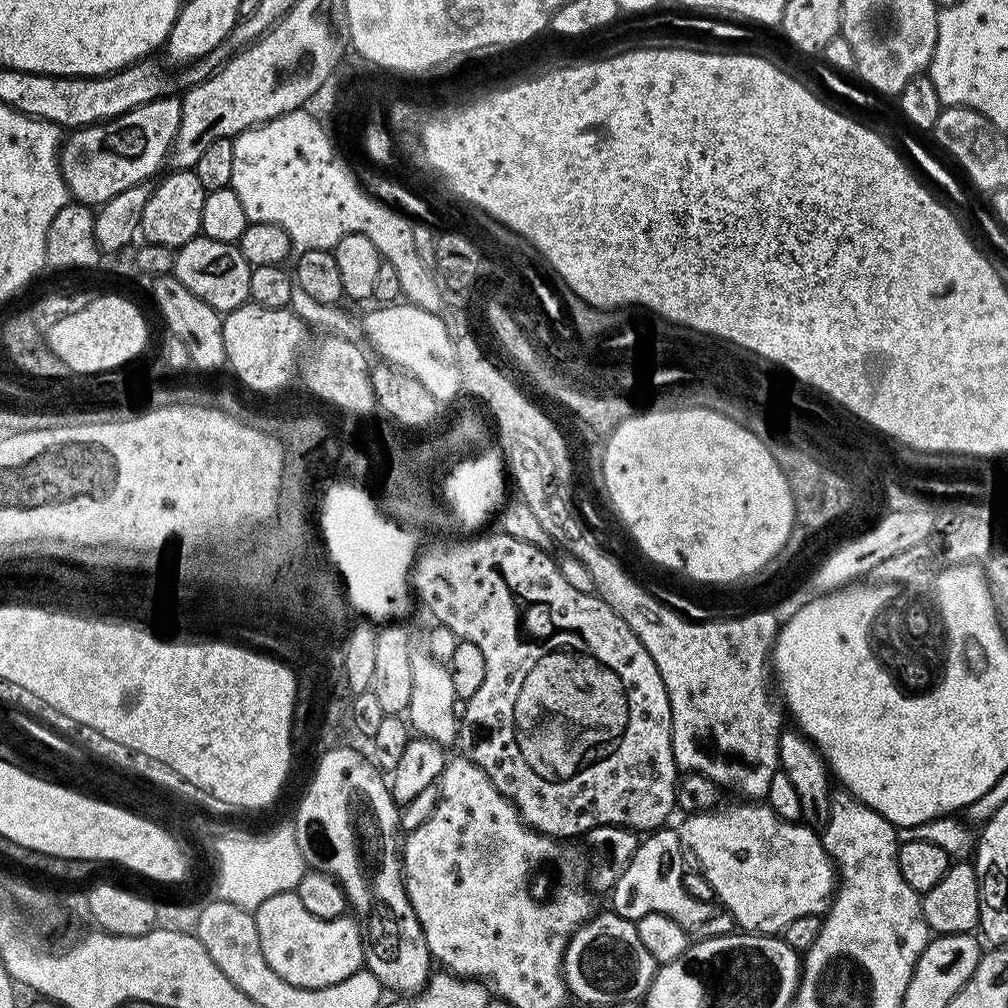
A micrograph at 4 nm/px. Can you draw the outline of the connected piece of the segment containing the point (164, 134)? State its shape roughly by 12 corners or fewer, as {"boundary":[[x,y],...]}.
{"boundary":[[169,94],[69,131],[71,199],[99,206],[165,167],[178,134]]}

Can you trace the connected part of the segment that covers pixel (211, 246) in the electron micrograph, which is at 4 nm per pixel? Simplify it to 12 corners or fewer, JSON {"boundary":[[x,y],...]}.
{"boundary":[[197,238],[171,275],[220,314],[249,303],[253,265],[236,244]]}

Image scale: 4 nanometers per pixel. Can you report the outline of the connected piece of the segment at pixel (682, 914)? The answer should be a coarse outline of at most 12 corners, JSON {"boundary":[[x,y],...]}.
{"boundary":[[677,829],[649,833],[612,888],[613,915],[694,930],[709,906],[684,884]]}

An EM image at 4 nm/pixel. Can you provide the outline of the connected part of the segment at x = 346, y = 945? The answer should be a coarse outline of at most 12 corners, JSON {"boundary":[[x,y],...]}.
{"boundary":[[289,890],[254,915],[273,977],[325,988],[366,964],[359,919]]}

